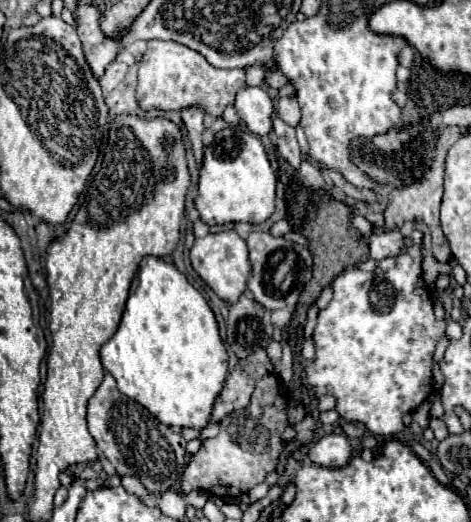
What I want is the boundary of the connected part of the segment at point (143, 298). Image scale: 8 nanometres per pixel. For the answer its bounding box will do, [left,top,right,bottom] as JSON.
[100,255,228,429]

